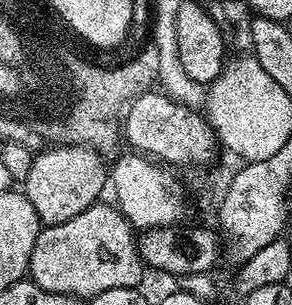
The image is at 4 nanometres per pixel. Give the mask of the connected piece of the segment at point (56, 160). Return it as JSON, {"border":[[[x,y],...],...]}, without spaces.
{"border":[[[66,145],[49,147],[49,152],[37,151],[32,158],[30,174],[22,182],[22,191],[28,197],[30,206],[38,214],[41,225],[70,222],[70,218],[78,218],[82,210],[97,203],[106,192],[110,180],[110,172],[104,168],[105,157],[93,148],[82,145]]]}

